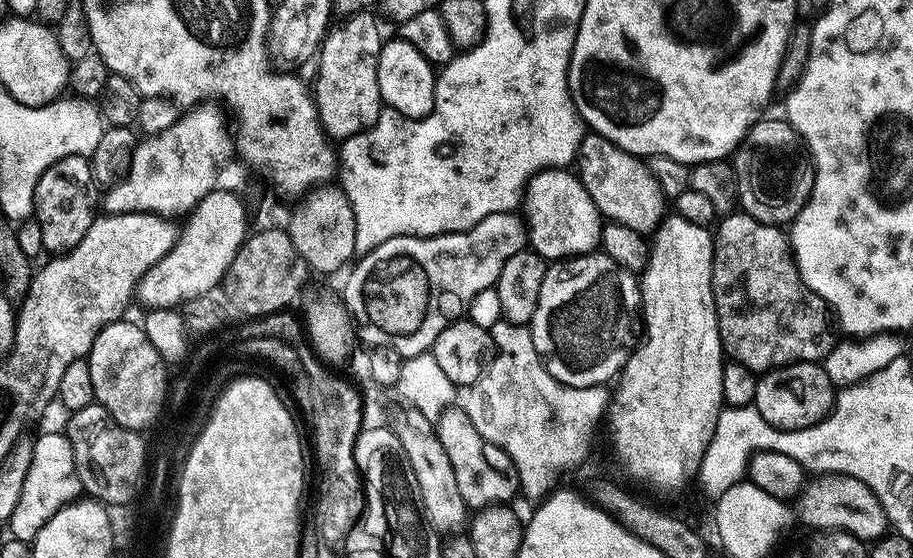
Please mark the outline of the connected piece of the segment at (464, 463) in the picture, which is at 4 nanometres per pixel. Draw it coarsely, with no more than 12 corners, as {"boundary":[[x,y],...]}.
{"boundary":[[457,406],[438,420],[469,509],[508,504],[516,466]]}

